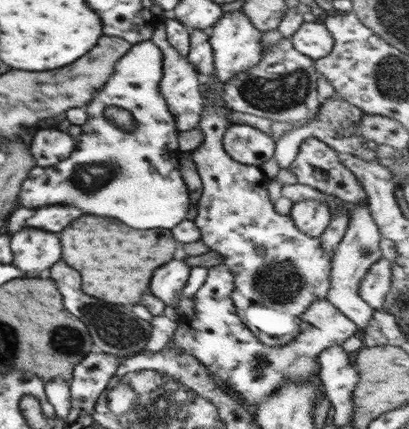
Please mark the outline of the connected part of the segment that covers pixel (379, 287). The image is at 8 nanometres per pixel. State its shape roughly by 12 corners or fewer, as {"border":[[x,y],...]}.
{"border":[[376,260],[361,277],[357,294],[373,310],[383,306],[391,262]]}

